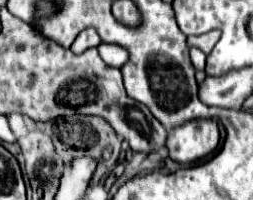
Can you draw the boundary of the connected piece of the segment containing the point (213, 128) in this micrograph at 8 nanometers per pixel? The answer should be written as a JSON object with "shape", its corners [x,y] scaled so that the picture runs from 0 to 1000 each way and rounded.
{"shape":[[[755,600],[755,620],[700,630],[668,660],[660,750],[668,790],[715,820],[763,820],[779,790],[810,790],[866,720],[866,630],[850,600]]]}

